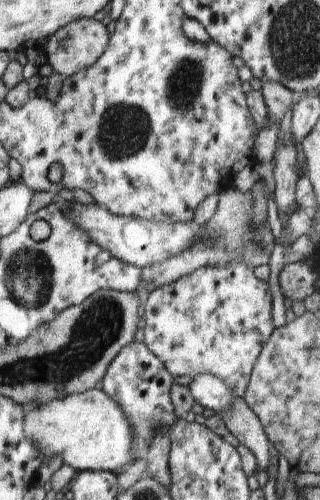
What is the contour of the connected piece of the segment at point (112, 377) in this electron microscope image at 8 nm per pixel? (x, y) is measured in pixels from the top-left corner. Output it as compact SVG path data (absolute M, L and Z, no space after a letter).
M134 341L120 349L104 373L102 391L115 400L131 424L131 462L147 458L152 439L159 429L170 429L178 420L174 414L171 388L172 374L143 342Z

